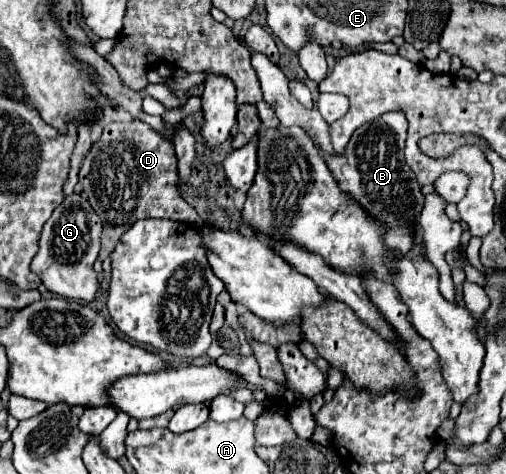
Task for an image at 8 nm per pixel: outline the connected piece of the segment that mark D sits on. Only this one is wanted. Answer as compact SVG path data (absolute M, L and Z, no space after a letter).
M141 120L131 122L109 122L103 128L101 138L91 146L83 158L79 170L79 184L89 198L103 222L101 252L99 258L105 260L113 246L119 242L121 234L133 226L133 222L143 218L169 218L177 222L189 222L191 226L201 226L201 218L195 208L191 208L175 188L177 182L177 158L173 142L161 138Z

